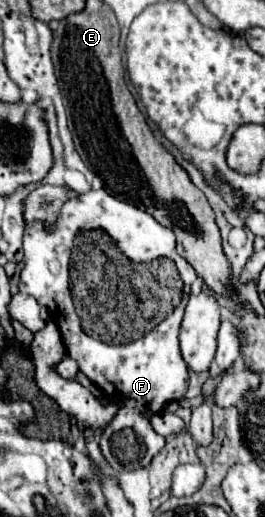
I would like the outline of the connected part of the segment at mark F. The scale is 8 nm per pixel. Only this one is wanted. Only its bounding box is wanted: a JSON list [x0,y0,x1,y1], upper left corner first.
[20,190,196,470]

